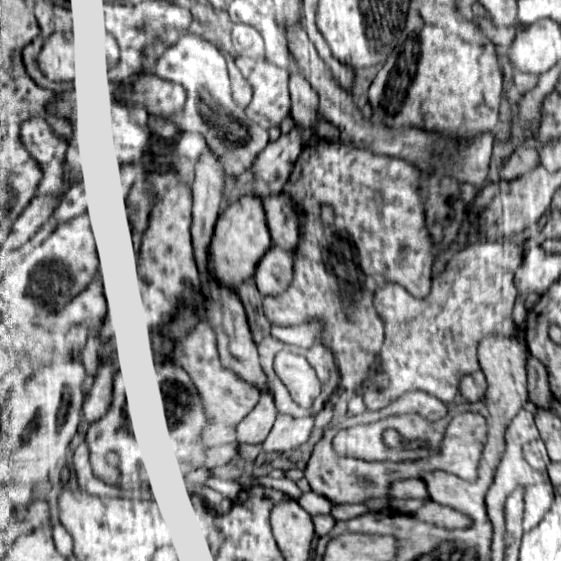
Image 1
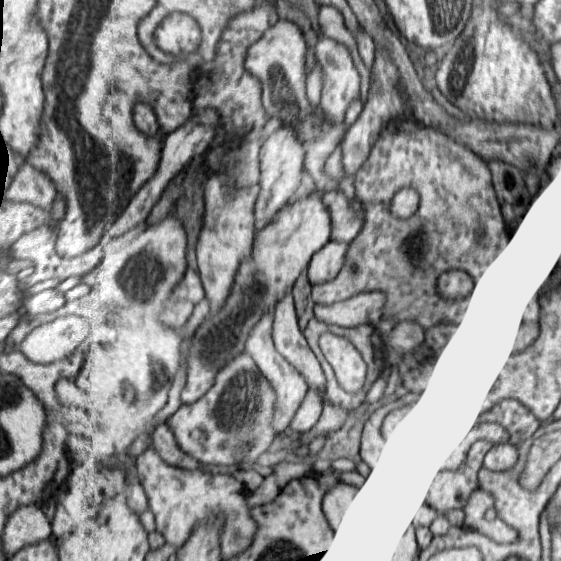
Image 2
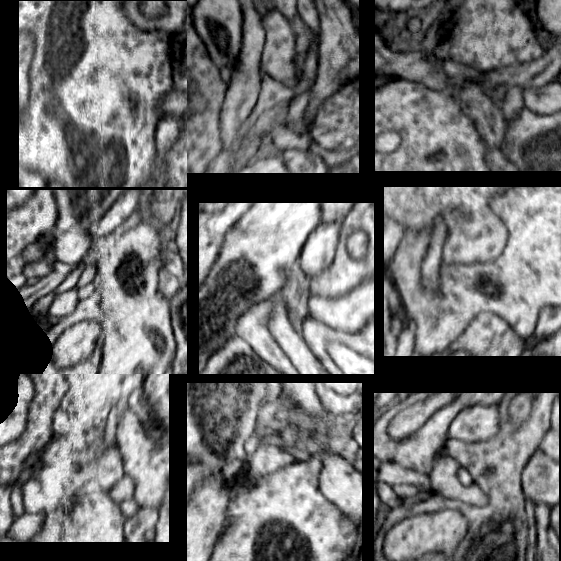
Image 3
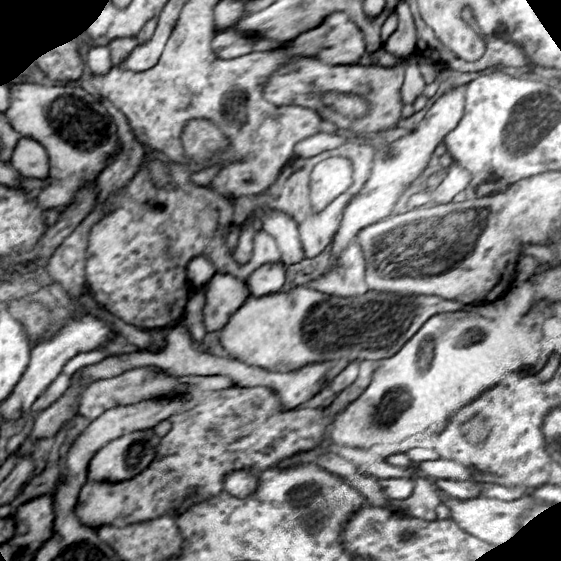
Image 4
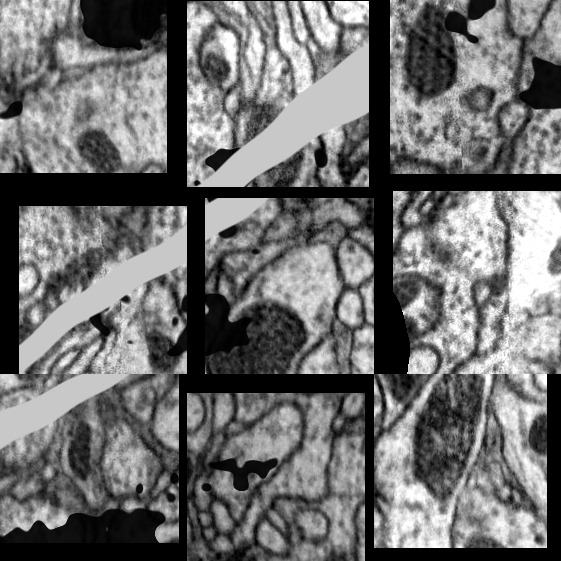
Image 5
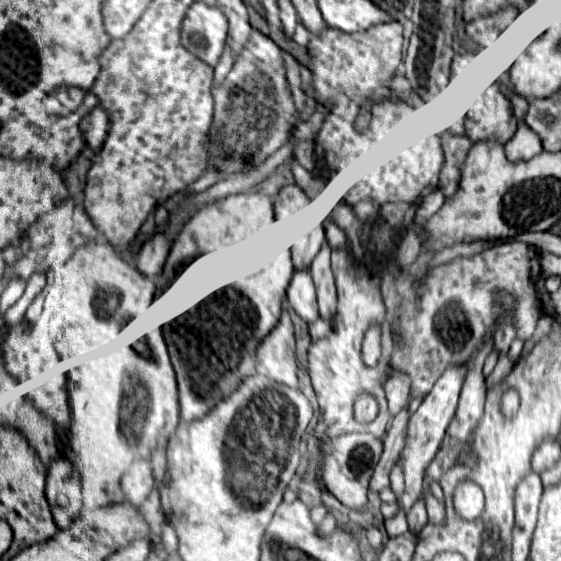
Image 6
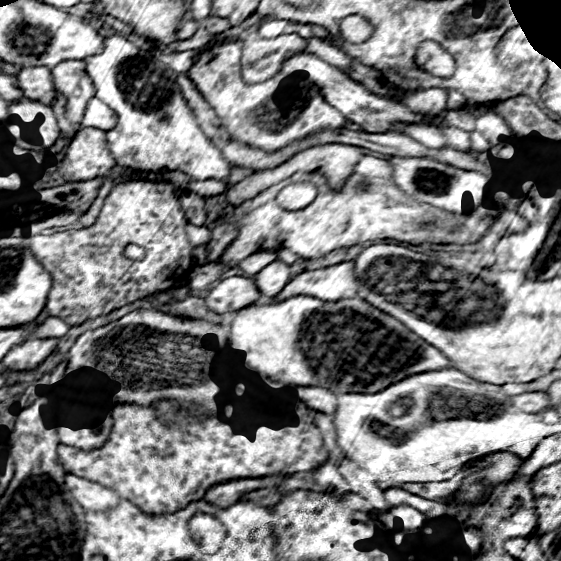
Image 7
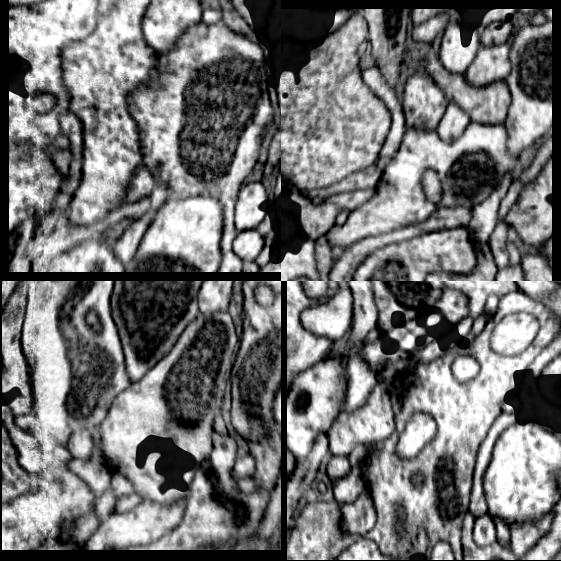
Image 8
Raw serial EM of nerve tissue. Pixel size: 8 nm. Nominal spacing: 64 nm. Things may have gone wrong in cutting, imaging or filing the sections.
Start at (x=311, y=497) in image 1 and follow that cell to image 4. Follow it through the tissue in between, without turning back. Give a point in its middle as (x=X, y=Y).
(x=413, y=84)

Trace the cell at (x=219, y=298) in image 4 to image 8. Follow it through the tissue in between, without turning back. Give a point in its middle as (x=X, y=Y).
(x=251, y=210)

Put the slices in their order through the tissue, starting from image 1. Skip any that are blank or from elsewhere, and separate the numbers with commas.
1, 2, 3, 4, 5, 6, 7, 8

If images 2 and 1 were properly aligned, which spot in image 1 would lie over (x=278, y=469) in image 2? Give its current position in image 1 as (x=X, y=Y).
(x=226, y=480)

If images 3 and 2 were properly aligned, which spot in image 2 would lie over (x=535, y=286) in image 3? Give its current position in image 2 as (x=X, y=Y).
(x=560, y=378)

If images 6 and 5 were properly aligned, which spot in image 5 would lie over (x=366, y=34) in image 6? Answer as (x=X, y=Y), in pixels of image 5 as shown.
(x=4, y=395)

